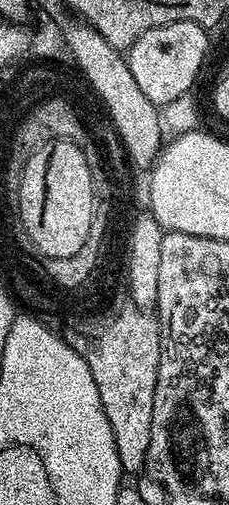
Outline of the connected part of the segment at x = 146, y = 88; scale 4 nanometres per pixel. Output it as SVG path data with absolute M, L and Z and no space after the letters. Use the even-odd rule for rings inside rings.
M194 22L163 24L159 28L151 28L151 32L143 32L143 36L139 36L139 40L135 40L135 44L127 51L131 76L135 76L135 84L139 84L143 96L147 96L147 100L151 100L154 106L163 108L171 100L190 93L194 89L192 86L197 82L197 73L205 62L205 53L209 50L209 38L211 38L210 31L204 30Z

